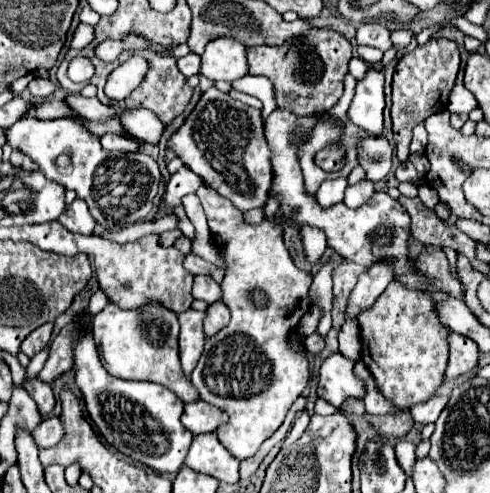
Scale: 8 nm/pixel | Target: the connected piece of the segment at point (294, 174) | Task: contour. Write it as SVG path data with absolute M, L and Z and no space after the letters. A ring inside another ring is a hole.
M275 109L265 119L265 137L269 141L271 149L271 165L273 165L273 181L269 195L275 195L279 199L279 215L287 219L289 223L297 227L317 227L327 235L327 245L333 249L339 257L345 261L353 261L361 267L369 267L377 261L395 259L395 277L405 283L409 289L425 289L427 281L415 273L409 271L409 255L407 255L407 237L409 237L409 215L401 207L399 201L391 199L385 191L375 191L371 199L359 207L349 209L345 203L337 203L331 207L319 207L317 199L313 195L307 195L307 189L303 187L303 175L299 171L299 147L311 137L313 127L317 119L315 117L297 117L289 111ZM295 127L299 127L299 133L295 133Z

